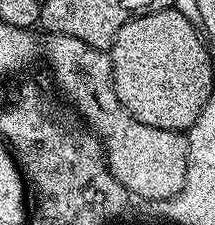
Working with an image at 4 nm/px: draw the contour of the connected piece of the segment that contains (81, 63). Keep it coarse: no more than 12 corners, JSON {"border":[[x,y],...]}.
{"border":[[47,34],[58,93],[132,190],[185,182],[186,133],[117,100],[108,51]]}

